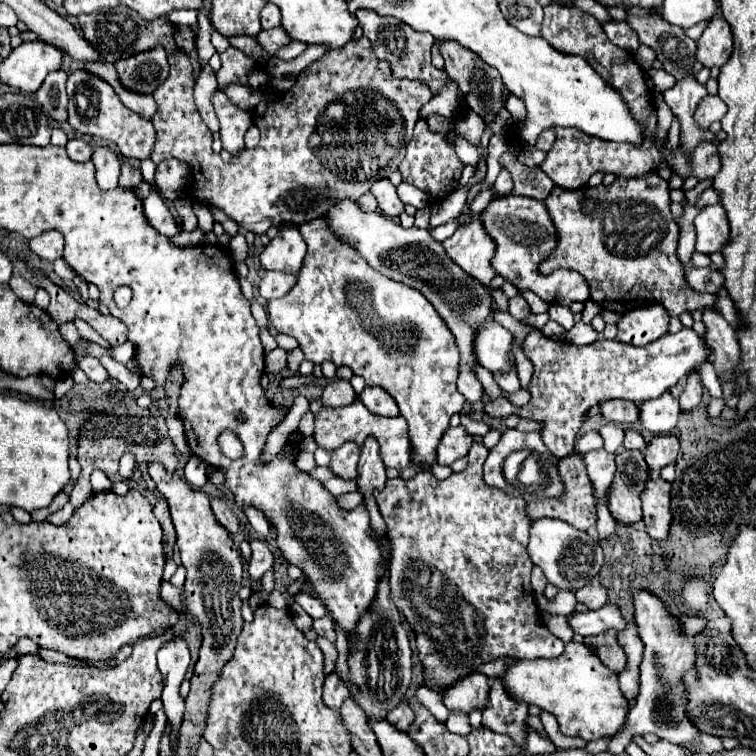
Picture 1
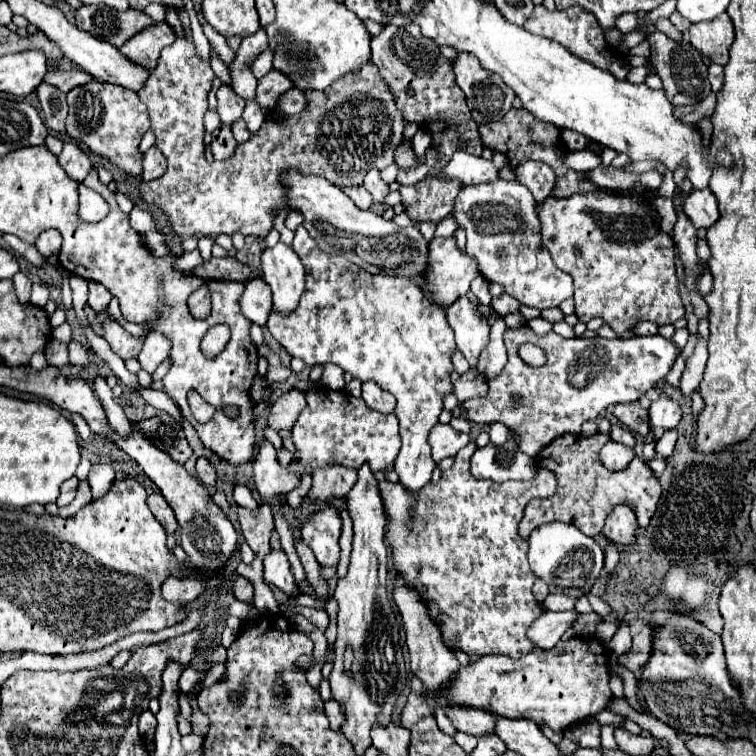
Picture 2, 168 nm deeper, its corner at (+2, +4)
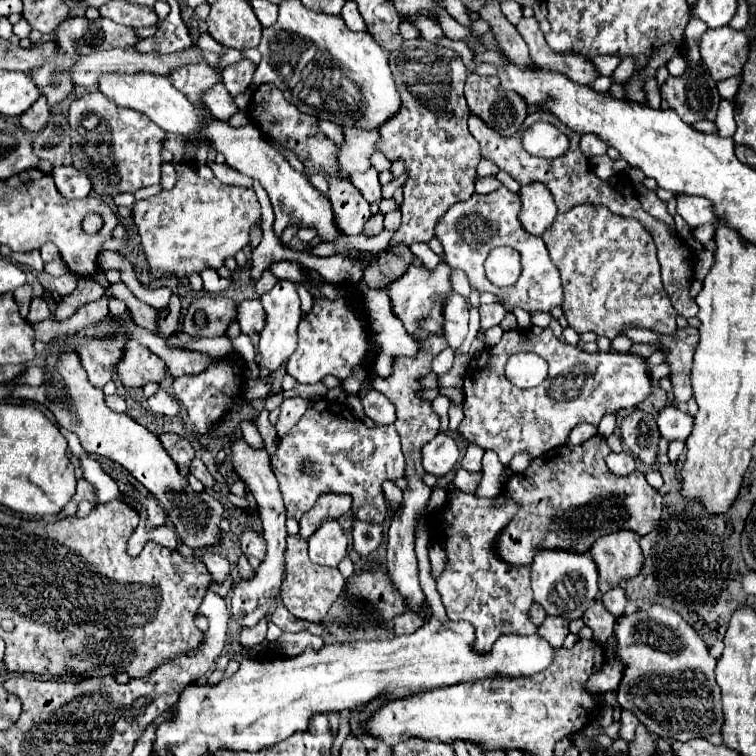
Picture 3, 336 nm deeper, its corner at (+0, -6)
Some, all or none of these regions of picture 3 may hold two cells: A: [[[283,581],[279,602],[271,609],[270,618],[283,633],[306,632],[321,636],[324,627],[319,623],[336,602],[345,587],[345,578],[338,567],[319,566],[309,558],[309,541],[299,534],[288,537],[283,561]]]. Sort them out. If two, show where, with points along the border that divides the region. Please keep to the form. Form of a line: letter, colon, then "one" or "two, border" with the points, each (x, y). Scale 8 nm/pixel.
A: two, border (279, 602), (295, 617), (318, 623)

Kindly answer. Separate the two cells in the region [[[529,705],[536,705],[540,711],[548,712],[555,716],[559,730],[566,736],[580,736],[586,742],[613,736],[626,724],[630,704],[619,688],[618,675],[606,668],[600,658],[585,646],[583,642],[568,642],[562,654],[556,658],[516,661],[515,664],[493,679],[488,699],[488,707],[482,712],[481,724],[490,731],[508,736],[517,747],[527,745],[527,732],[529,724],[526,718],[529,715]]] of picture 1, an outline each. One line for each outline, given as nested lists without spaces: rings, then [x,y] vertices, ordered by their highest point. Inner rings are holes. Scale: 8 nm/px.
[[[568,642],[562,654],[556,658],[516,661],[515,664],[499,676],[502,686],[510,697],[526,705],[536,705],[540,711],[548,712],[555,716],[559,730],[566,736],[580,736],[586,742],[613,736],[626,724],[630,704],[619,688],[618,675],[606,668],[600,658],[585,646],[583,642]]]
[[[493,679],[488,707],[482,712],[481,724],[490,731],[508,736],[517,747],[527,745],[529,705],[510,697],[501,680]]]

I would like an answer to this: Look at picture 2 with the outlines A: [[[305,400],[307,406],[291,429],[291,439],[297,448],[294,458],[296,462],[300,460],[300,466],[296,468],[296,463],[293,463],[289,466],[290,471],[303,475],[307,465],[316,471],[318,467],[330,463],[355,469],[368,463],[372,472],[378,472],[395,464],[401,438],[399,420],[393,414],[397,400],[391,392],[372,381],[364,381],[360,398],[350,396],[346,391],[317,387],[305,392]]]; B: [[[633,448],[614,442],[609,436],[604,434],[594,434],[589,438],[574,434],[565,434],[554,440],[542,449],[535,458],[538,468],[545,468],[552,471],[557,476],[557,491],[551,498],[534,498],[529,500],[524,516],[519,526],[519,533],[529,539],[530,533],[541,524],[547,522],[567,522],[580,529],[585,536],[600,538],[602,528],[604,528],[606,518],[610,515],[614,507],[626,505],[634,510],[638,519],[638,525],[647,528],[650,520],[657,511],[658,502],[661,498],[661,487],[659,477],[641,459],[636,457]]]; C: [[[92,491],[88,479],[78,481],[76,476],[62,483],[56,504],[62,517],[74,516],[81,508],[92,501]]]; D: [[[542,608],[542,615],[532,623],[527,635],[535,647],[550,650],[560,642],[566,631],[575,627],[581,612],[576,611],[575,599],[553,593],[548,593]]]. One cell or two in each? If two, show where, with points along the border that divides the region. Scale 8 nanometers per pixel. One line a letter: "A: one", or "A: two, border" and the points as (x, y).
A: two, border (361, 396), (361, 399), (372, 409), (376, 409), (384, 414), (392, 413)
B: two, border (610, 438), (598, 453), (599, 461), (606, 468), (613, 470), (622, 469), (635, 456)
C: two, border (79, 481), (76, 484), (73, 498), (60, 509)
D: two, border (574, 608), (571, 607), (557, 611), (544, 610)

